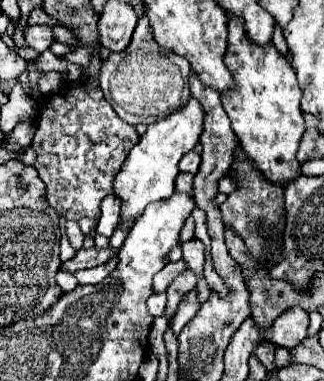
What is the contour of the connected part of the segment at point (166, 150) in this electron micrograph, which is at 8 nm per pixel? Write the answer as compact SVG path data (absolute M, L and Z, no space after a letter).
M190 98L186 106L176 110L174 114L166 116L162 122L150 124L148 130L140 136L140 142L130 150L126 162L122 164L116 180L114 180L114 194L122 202L122 218L120 224L126 220L134 220L142 214L142 210L154 200L166 200L174 194L174 180L178 176L178 162L180 158L190 152L202 132L204 110L196 98Z

